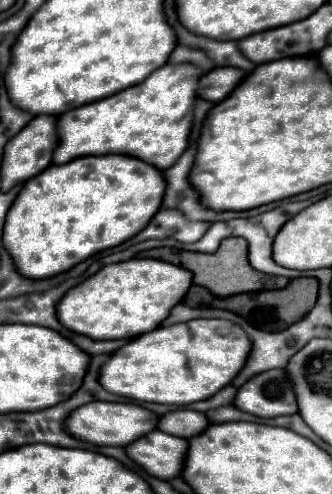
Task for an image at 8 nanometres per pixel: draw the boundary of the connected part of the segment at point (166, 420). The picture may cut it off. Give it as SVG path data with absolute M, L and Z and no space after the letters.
M172 410L160 416L158 430L164 430L166 434L180 436L180 438L192 438L200 434L208 426L208 418L202 412L196 410Z

